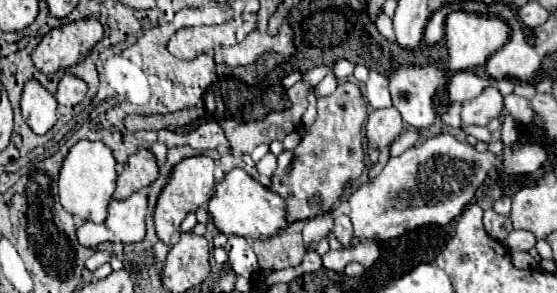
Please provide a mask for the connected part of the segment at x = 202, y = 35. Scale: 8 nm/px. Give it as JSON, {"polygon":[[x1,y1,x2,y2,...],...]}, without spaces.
{"polygon":[[238,16,224,26,192,26,174,34,168,42,170,54,180,60,194,60,200,54,208,54,218,46,234,46,242,42,256,26,256,16]]}

